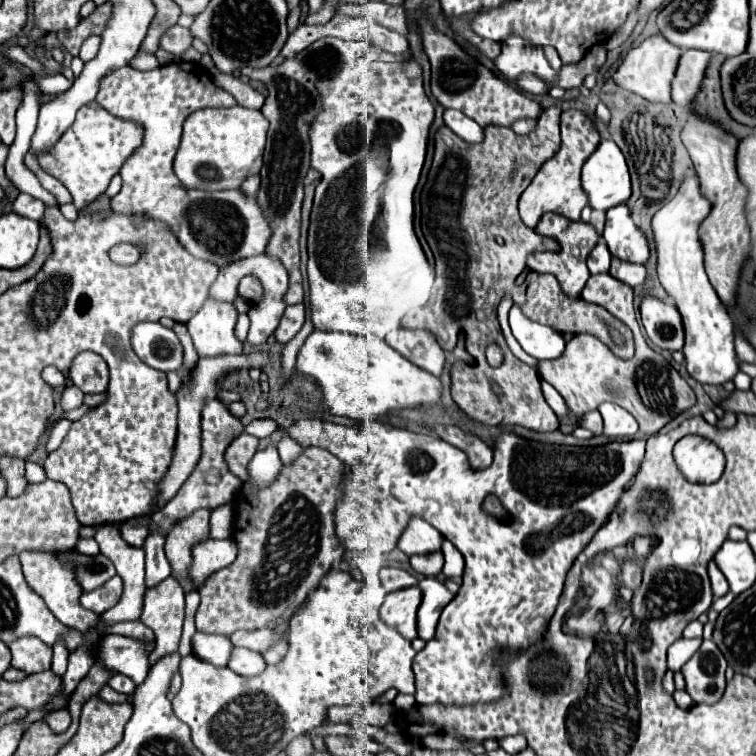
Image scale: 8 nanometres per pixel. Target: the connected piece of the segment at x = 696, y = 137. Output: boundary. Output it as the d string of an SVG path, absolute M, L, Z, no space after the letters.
M691 114L683 128L683 144L689 150L695 174L699 178L701 194L711 202L711 212L699 226L699 236L705 252L705 272L715 292L723 300L723 304L729 306L735 296L739 268L743 264L743 258L747 256L749 242L751 242L751 234L747 232L745 208L743 208L743 196L747 194L747 190L743 188L735 172L737 140L727 136L727 132L721 130L711 120Z

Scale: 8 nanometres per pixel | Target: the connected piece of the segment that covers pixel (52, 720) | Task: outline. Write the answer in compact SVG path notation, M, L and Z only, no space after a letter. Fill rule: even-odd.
M55 710L55 712L51 712L49 716L45 716L45 720L49 722L49 726L55 730L55 732L63 732L63 730L67 730L69 728L69 724L71 724L71 716L69 716L69 710Z

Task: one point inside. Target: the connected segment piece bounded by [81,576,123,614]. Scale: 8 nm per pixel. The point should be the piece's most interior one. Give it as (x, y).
(106, 596)

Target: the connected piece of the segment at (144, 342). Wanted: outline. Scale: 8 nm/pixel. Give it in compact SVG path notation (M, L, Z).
M159 322L135 324L131 328L131 346L135 354L155 370L171 372L183 366L183 346L175 332Z

